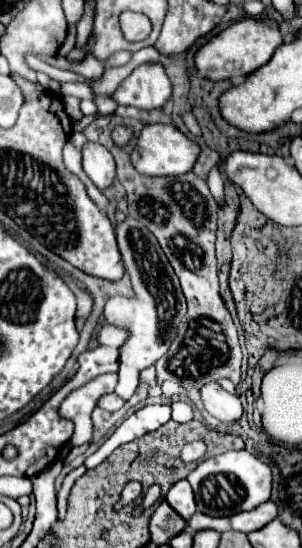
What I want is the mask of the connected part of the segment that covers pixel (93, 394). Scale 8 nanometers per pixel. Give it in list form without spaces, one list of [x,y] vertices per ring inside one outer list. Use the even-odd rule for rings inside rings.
[[[105,373],[105,375],[99,375],[99,377],[91,379],[91,381],[85,383],[83,387],[75,389],[75,391],[61,403],[59,414],[65,415],[67,419],[71,419],[71,421],[75,423],[73,437],[69,439],[69,445],[71,445],[71,447],[79,447],[79,445],[91,443],[91,437],[93,437],[91,413],[96,407],[97,401],[99,401],[103,395],[113,393],[115,385],[117,385],[117,373]]]

